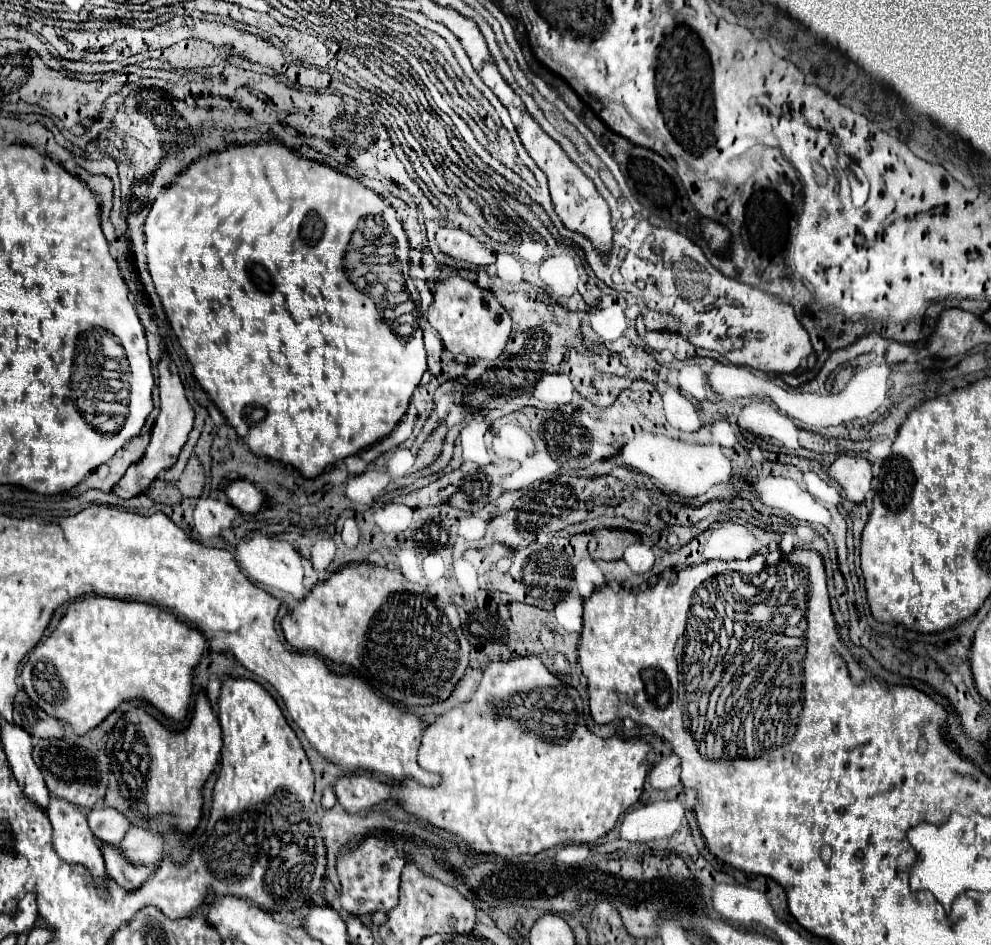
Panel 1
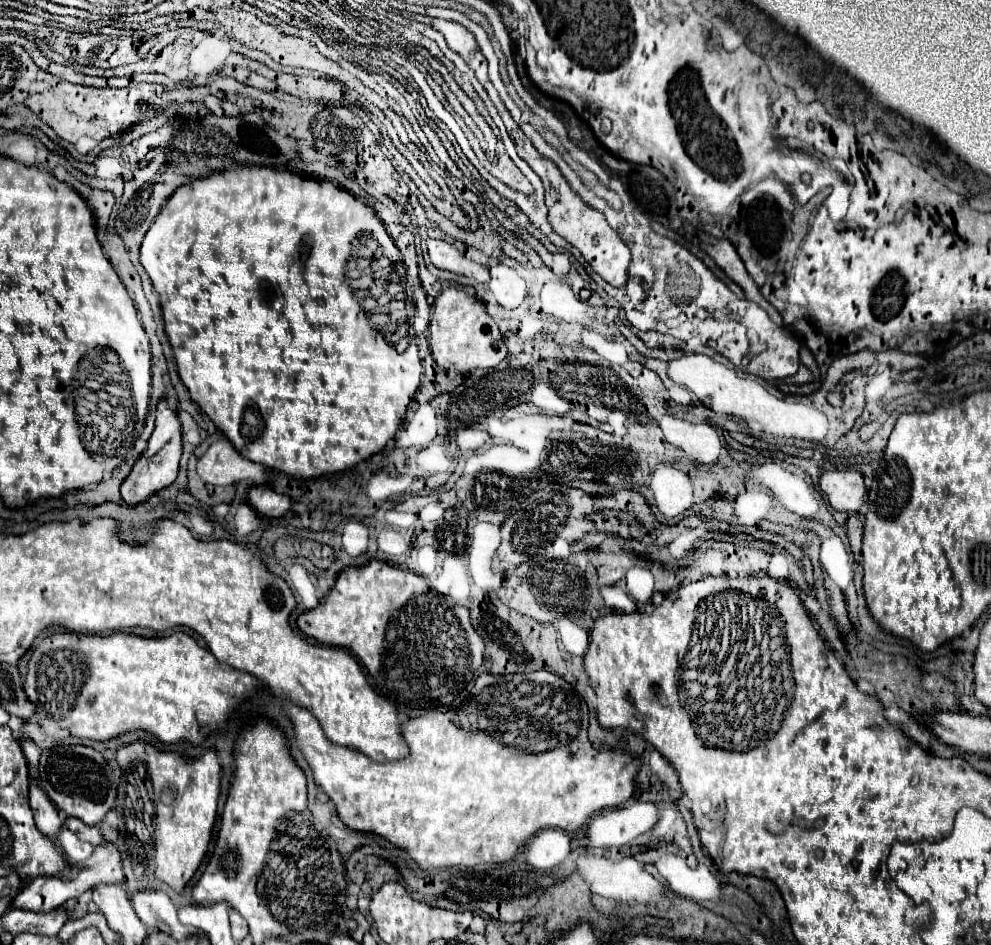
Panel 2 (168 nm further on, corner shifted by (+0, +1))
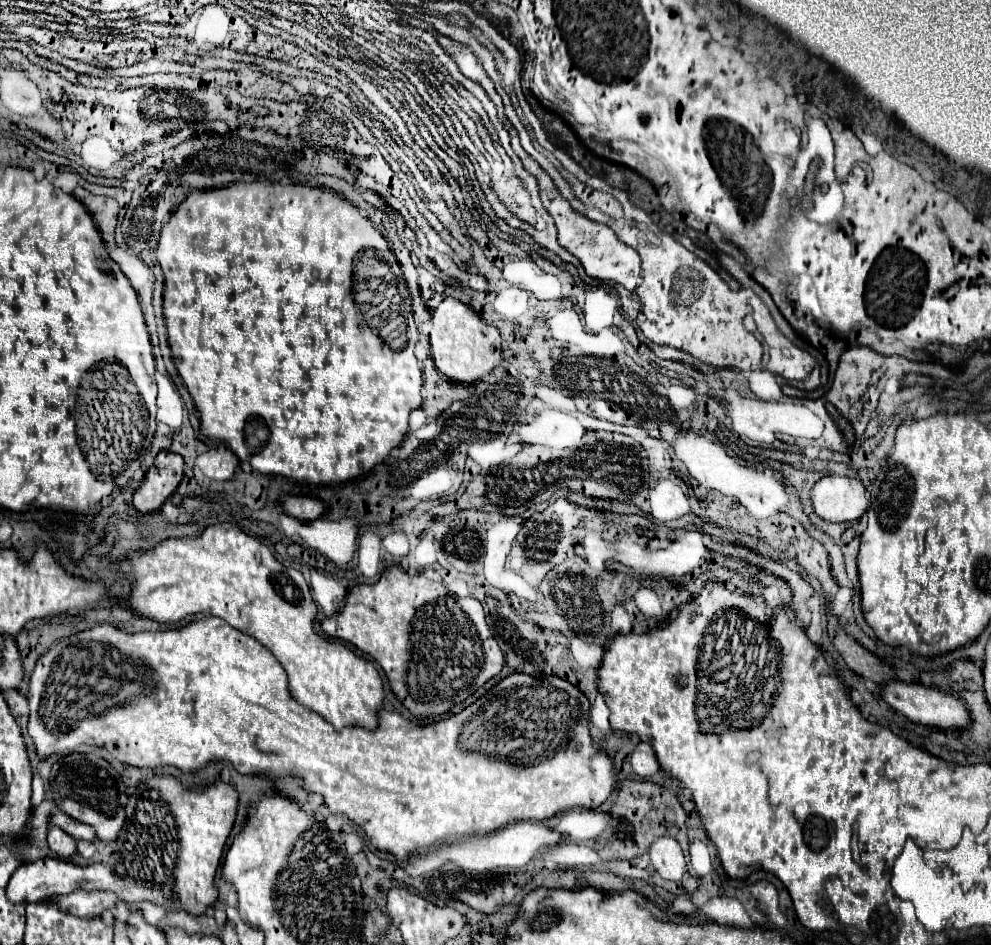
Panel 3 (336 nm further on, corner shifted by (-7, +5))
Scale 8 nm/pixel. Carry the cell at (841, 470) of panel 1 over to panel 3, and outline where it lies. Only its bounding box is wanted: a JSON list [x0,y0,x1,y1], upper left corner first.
[810,476,868,522]

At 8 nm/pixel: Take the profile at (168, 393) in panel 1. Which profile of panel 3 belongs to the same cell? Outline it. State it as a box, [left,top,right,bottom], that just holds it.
[134,452,184,514]

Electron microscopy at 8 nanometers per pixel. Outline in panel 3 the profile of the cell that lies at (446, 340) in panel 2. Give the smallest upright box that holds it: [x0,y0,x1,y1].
[430,298,500,384]

